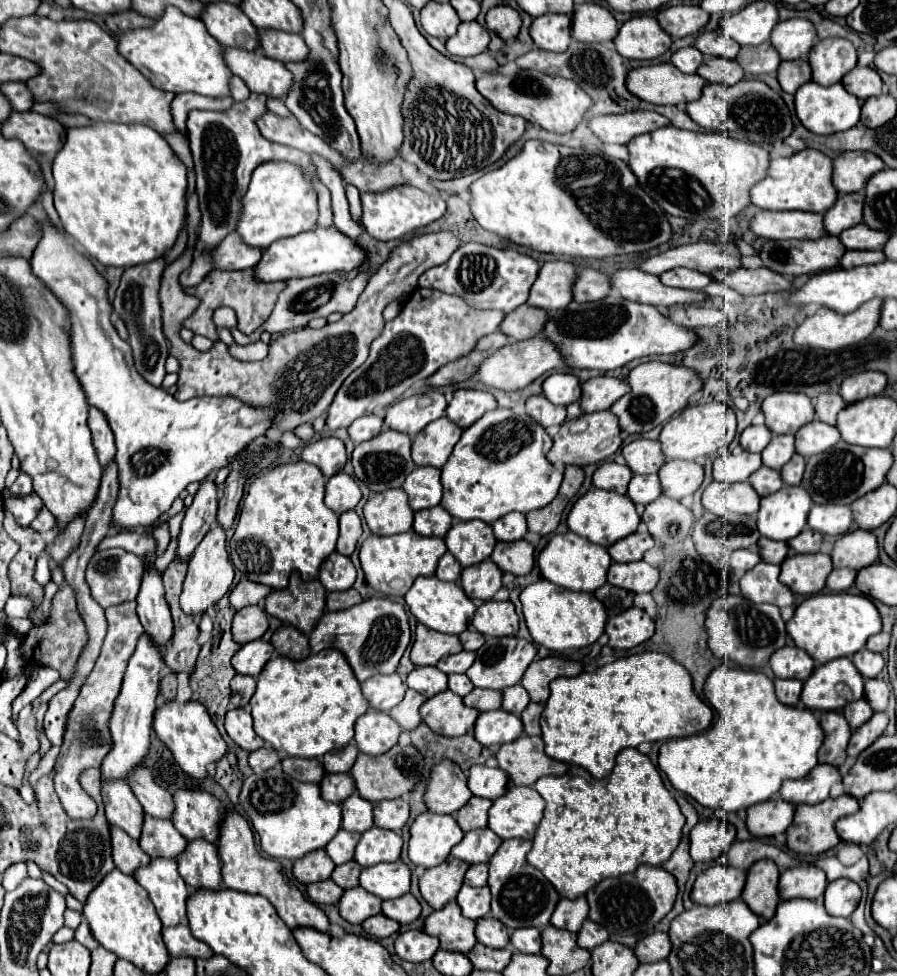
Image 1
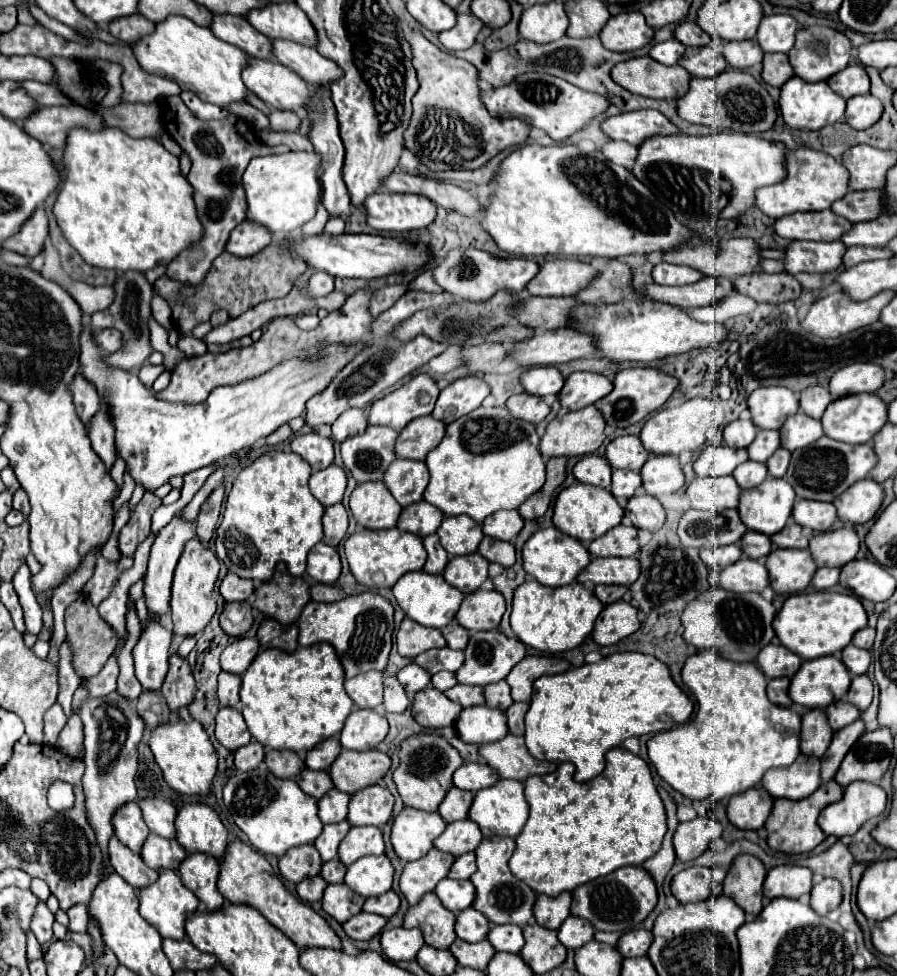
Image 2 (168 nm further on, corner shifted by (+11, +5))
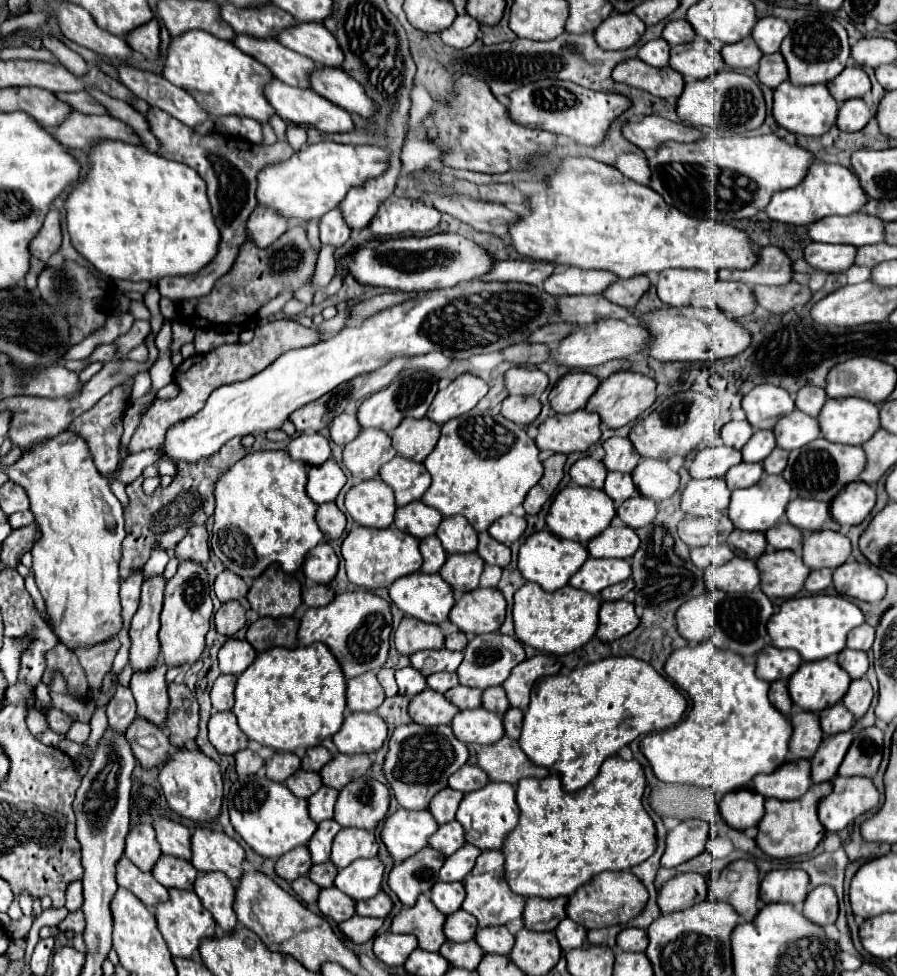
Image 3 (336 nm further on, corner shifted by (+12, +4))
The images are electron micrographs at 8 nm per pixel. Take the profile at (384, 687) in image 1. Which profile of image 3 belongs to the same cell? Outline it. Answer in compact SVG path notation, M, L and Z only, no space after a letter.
M368 671L348 681L348 709L350 711L376 711L384 701L384 691L376 679L376 673Z

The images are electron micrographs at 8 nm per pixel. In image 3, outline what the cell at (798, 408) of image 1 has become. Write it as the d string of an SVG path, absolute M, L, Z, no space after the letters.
M764 383L744 395L742 409L754 429L772 429L780 417L794 411L794 401L788 391Z

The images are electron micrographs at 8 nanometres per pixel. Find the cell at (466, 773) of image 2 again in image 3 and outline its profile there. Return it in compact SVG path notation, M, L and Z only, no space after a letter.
M462 765L462 769L456 771L448 779L448 787L456 789L456 791L462 791L462 793L482 789L486 783L488 783L486 773L480 767L476 767L476 765Z

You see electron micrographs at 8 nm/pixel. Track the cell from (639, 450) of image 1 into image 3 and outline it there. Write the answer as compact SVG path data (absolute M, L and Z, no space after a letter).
M610 437L604 441L604 465L608 471L620 471L620 473L632 473L634 467L640 461L640 455L636 449L632 449L632 443L628 437Z

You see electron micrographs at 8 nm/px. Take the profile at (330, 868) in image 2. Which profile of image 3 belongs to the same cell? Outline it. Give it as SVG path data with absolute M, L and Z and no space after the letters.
M326 861L326 863L320 863L320 865L312 865L308 877L310 877L318 887L332 887L336 873L338 873L338 869L332 865L332 861Z

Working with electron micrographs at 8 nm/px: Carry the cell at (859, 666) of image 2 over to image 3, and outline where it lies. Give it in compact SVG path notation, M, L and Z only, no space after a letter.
M844 649L838 655L838 665L850 675L850 679L860 679L868 671L868 655L864 651Z

